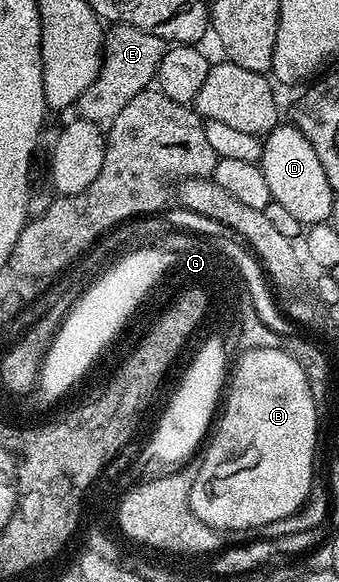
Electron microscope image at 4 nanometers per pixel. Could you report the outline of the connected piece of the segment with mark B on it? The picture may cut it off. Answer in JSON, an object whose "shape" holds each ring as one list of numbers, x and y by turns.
{"shape":[[278,348,245,350,239,357,241,358,237,360,236,367,231,367,226,397,223,399,218,421,211,431,210,441,203,447,204,459,200,462,200,471,195,471,188,496,194,516,198,516,198,519,210,528,223,532,252,532,258,526,282,520,300,509,308,498,314,467,318,462,318,419,315,414,314,396,311,395,310,384,302,364]]}

